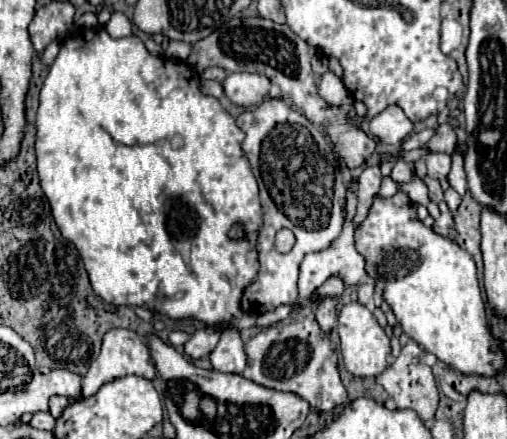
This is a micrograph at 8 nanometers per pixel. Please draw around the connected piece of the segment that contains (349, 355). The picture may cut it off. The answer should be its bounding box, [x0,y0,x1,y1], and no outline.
[337,302,391,378]

